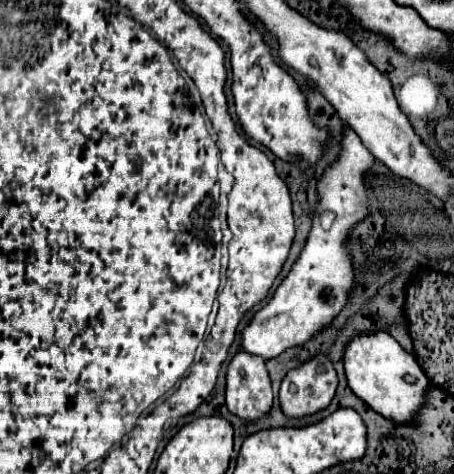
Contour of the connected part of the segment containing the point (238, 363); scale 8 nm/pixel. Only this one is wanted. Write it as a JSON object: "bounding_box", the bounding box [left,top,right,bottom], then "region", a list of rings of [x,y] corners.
{"bounding_box":[227,348,273,422],"region":[[[243,348],[227,368],[227,410],[241,420],[255,422],[271,412],[273,392],[265,362],[249,356]]]}

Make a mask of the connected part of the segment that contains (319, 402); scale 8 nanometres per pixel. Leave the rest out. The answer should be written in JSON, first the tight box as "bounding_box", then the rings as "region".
{"bounding_box":[279,356,337,418],"region":[[[317,356],[305,364],[301,364],[299,368],[291,370],[285,380],[281,382],[281,390],[279,390],[279,404],[281,404],[281,410],[285,416],[289,418],[303,418],[303,416],[311,416],[319,410],[325,410],[333,396],[335,396],[335,390],[337,390],[337,372],[331,364],[331,360],[327,356]]]}

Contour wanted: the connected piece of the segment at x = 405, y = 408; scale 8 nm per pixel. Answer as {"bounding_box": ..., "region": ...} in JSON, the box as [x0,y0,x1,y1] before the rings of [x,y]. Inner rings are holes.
{"bounding_box":[345,334,431,424],"region":[[[359,334],[353,338],[345,352],[345,372],[351,390],[369,404],[371,410],[381,414],[395,424],[415,424],[415,416],[419,414],[421,402],[425,402],[425,394],[431,386],[423,368],[417,364],[415,356],[405,352],[389,334]],[[407,378],[417,378],[417,384],[409,384]]]}

